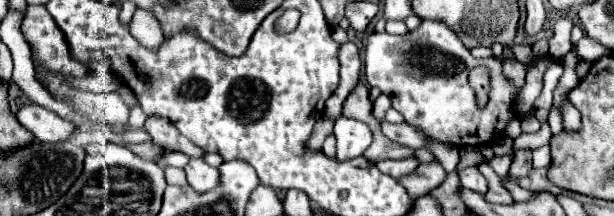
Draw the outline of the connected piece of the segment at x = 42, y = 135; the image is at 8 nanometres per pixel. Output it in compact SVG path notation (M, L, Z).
M34 103L20 107L16 117L38 141L44 141L44 143L66 141L74 133L74 125L70 125L56 113L44 107L38 107Z

